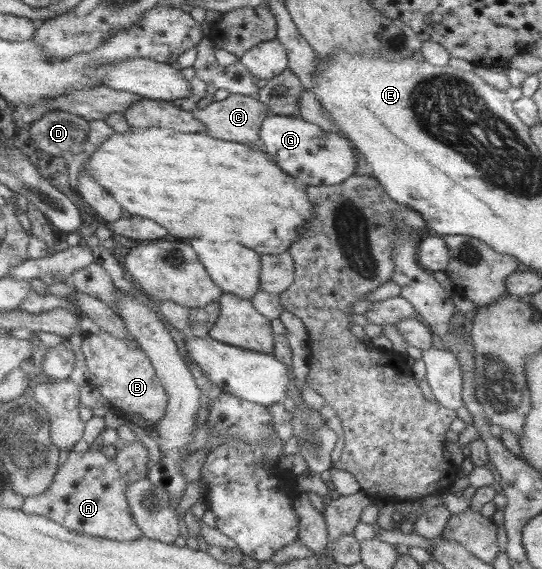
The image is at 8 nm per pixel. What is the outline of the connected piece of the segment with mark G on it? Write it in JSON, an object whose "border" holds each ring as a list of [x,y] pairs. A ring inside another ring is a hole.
{"border":[[[269,114],[262,121],[259,138],[274,164],[293,179],[298,178],[309,186],[334,185],[357,174],[355,150],[346,137],[322,130],[298,116]]]}

